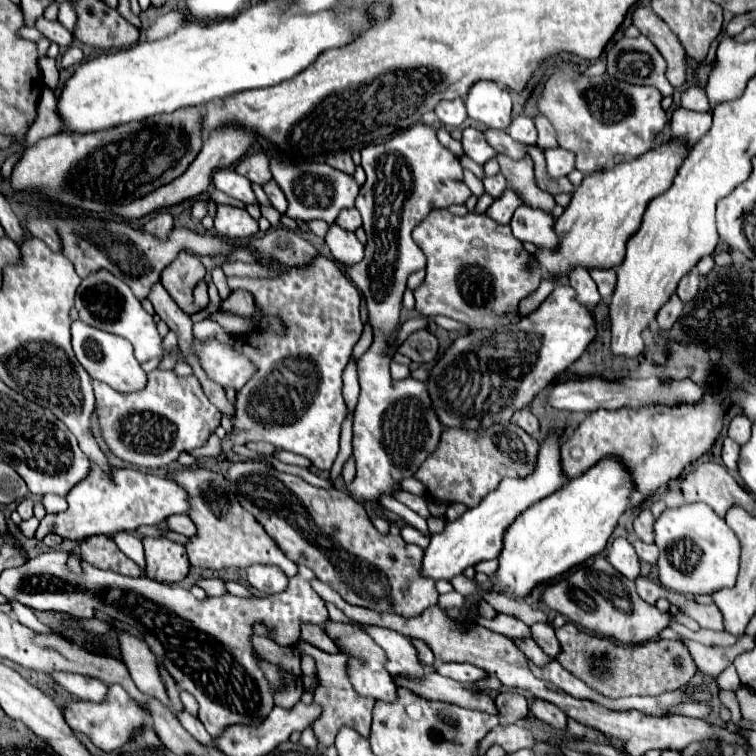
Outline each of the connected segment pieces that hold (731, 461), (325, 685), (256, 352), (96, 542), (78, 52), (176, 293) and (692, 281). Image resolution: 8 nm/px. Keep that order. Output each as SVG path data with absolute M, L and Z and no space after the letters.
M724 437L724 443L722 443L722 461L724 461L724 465L730 471L736 471L738 451L740 451L740 445L736 441L732 441L730 437Z
M298 639L294 643L296 649L302 649L302 653L314 657L316 661L316 679L318 679L318 687L314 689L314 703L322 707L320 717L312 723L312 731L318 739L318 751L328 749L330 745L334 745L334 739L338 735L338 731L342 727L350 727L356 729L362 737L370 737L370 723L372 723L372 707L374 707L374 699L370 697L358 697L346 677L346 657L342 657L342 653L324 653L320 649L316 649L314 645Z
M316 255L314 261L300 267L278 263L274 257L262 257L258 263L280 269L280 273L262 279L228 277L228 287L252 291L256 303L262 305L264 311L282 315L288 331L286 337L276 339L268 331L254 331L249 337L237 340L224 333L224 329L212 319L194 323L194 335L198 339L218 337L222 343L242 349L258 363L254 377L238 391L234 439L224 441L224 453L230 453L232 443L268 441L278 449L310 459L318 469L330 471L338 455L340 427L348 415L348 405L342 399L342 371L362 335L358 289L346 273L342 273L336 261L322 255Z
M90 535L90 537L82 539L80 555L84 557L84 561L90 561L90 565L94 565L98 569L108 569L108 571L128 575L128 577L142 575L140 567L132 559L128 559L124 553L120 553L120 549L114 545L114 541L106 535Z
M70 45L70 47L64 51L64 55L62 55L62 67L66 69L66 67L70 67L70 65L76 65L76 63L80 63L82 59L84 59L82 49L80 49L78 45Z
M180 251L178 257L162 271L160 283L174 297L174 301L178 301L178 305L192 315L198 311L192 303L192 289L200 279L204 279L204 275L206 269L200 259L188 251Z
M696 271L688 273L688 275L680 281L676 295L678 295L684 303L692 301L692 299L698 295L698 283L700 283L700 281L698 281L698 273L696 273Z

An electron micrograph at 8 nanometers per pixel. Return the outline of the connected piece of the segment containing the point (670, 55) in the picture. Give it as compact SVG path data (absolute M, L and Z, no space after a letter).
M636 7L632 13L632 23L638 27L642 35L646 35L660 55L666 59L666 79L670 85L680 87L686 81L686 51L678 37L670 31L670 27L648 7Z

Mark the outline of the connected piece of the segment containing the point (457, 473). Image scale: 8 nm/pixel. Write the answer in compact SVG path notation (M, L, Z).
M492 425L486 433L466 433L466 429L442 431L436 451L418 467L414 479L426 487L426 497L442 503L462 503L468 509L478 505L490 491L494 491L504 477L524 479L536 467L538 441L524 433L524 429L508 425Z

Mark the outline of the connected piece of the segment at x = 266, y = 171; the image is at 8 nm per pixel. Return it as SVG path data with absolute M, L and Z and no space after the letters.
M254 153L254 155L248 155L244 157L238 165L236 165L236 171L244 177L248 177L252 183L258 183L258 185L266 185L270 179L272 179L272 173L270 173L270 163L268 163L268 157L264 153Z

